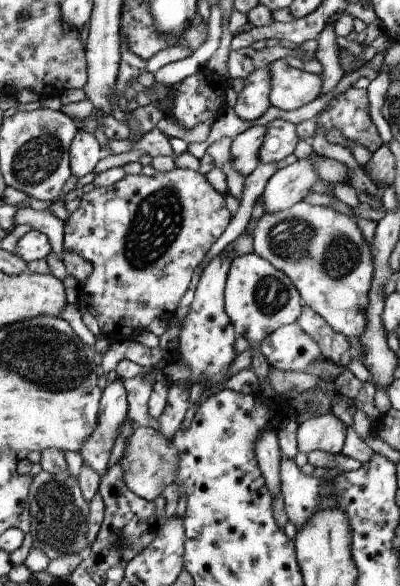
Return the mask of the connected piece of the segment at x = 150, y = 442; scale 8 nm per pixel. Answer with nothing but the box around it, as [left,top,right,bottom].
[119,426,179,501]

